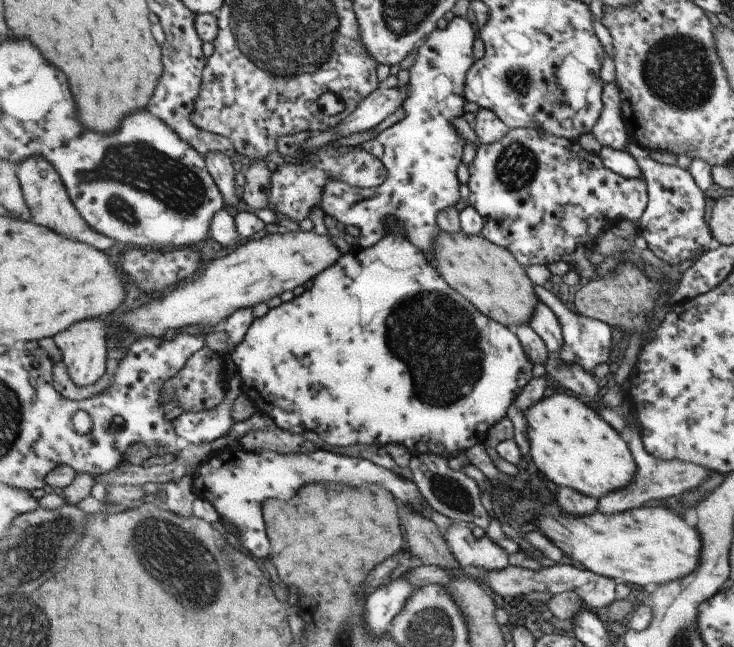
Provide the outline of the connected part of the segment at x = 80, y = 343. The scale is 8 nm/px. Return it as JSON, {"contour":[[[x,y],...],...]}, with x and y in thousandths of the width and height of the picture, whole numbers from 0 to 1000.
{"contour":[[[147,493],[113,495],[90,507],[90,513],[72,519],[74,529],[84,544],[84,558],[90,560],[98,584],[109,597],[134,592],[146,578],[151,524],[149,519]]]}

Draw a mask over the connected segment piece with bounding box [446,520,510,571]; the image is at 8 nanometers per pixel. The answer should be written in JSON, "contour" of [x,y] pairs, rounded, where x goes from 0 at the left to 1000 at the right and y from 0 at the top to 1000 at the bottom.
{"contour":[[[621,807],[608,818],[608,832],[629,875],[646,873],[668,881],[695,875],[695,856],[663,825],[650,832],[638,808]]]}

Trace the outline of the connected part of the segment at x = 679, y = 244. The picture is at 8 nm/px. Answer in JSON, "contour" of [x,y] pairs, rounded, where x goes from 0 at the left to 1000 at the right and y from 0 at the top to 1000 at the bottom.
{"contour":[[[857,209],[851,233],[866,246],[881,281],[881,317],[873,340],[866,343],[872,363],[881,371],[881,383],[888,386],[899,402],[916,411],[944,400],[951,389],[956,393],[965,388],[971,365],[966,349],[959,343],[962,306],[940,264],[895,252],[886,244],[884,233],[861,216]]]}

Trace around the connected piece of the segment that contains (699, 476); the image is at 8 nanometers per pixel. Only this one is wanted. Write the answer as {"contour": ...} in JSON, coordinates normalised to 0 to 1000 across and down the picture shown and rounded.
{"contour":[[[853,658],[849,665],[849,674],[861,696],[864,717],[866,717],[866,736],[862,736],[861,754],[845,754],[845,760],[827,760],[828,767],[820,767],[815,790],[823,794],[832,796],[837,791],[850,791],[850,788],[869,785],[869,782],[875,782],[877,776],[886,776],[886,773],[907,773],[913,767],[924,767],[926,760],[935,760],[935,757],[951,751],[970,730],[963,723],[946,720],[946,716],[935,717],[935,714],[926,714],[926,711],[913,711],[913,714],[894,711],[879,694],[873,671],[869,668],[869,658]]]}

